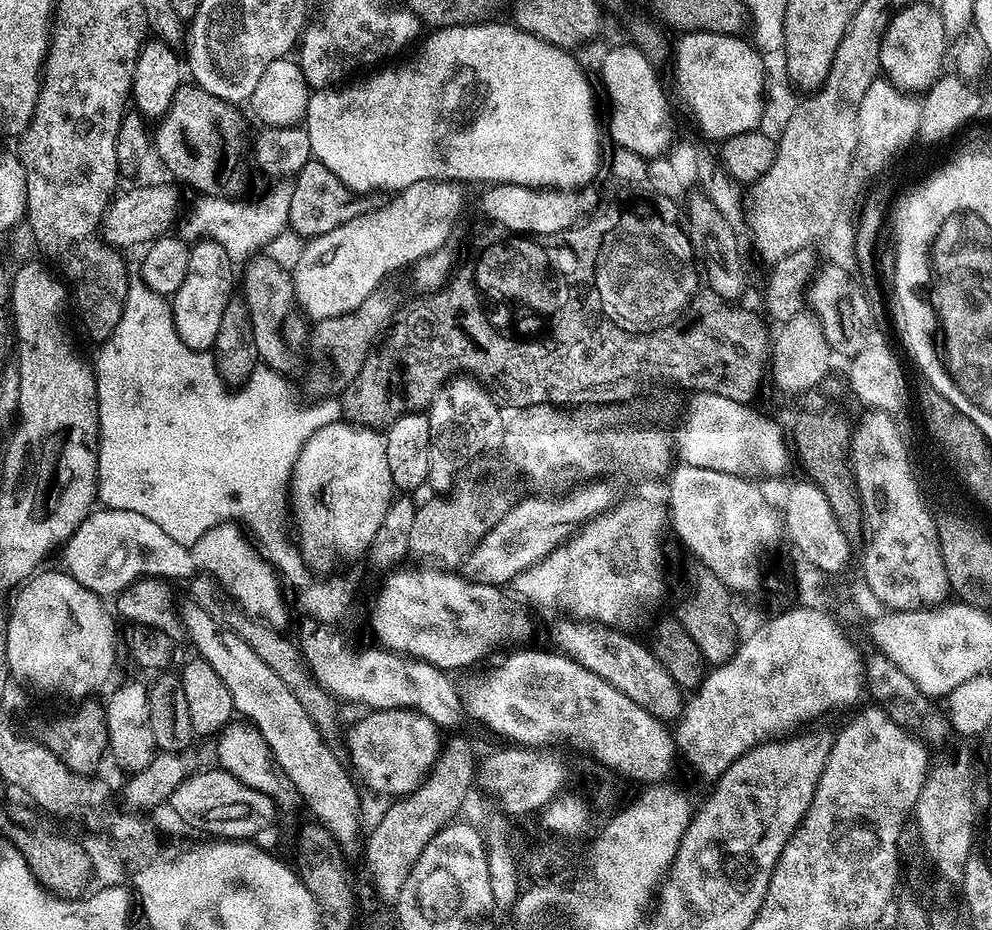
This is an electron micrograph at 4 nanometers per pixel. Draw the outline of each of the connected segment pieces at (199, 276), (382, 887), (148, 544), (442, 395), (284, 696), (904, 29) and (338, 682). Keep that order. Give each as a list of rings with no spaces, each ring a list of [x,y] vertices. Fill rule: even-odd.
[[[200,238],[189,247],[190,266],[186,282],[171,297],[172,317],[178,330],[178,338],[190,346],[190,350],[206,352],[216,347],[218,329],[222,323],[222,313],[226,311],[226,302],[234,299],[232,292],[232,270],[234,263],[230,260],[223,243],[219,239]]]
[[[456,736],[443,743],[440,753],[424,781],[408,795],[392,800],[392,805],[386,810],[382,822],[367,835],[368,841],[364,844],[364,868],[368,871],[368,880],[376,891],[376,896],[382,903],[388,906],[395,905],[406,878],[414,870],[415,863],[419,860],[426,844],[444,827],[450,825],[461,814],[460,807],[468,800],[468,791],[472,788],[472,782],[476,778],[476,754],[470,741],[462,736]]]
[[[103,507],[89,513],[62,546],[61,554],[64,558],[63,569],[75,583],[98,598],[114,598],[138,579],[157,578],[170,582],[177,582],[180,578],[191,579],[190,568],[194,564],[188,562],[191,556],[184,556],[184,547],[137,511]]]
[[[470,376],[452,377],[436,392],[426,410],[430,422],[430,474],[427,485],[433,493],[447,492],[466,465],[492,450],[488,448],[496,448],[503,442],[505,445],[508,429],[496,404],[497,399],[485,385],[483,387],[474,380],[477,379]]]
[[[197,611],[195,615],[188,620],[188,636],[196,647],[195,655],[214,666],[218,678],[222,678],[230,691],[233,709],[262,734],[276,764],[297,788],[299,799],[308,803],[309,810],[316,815],[313,817],[341,846],[348,846],[362,830],[359,814],[362,792],[357,781],[345,763],[343,766],[340,762],[329,741],[314,726],[313,720],[286,682],[242,638],[221,627],[217,617],[202,611]]]
[[[935,3],[907,4],[893,11],[884,30],[880,47],[880,71],[896,87],[910,94],[920,94],[931,88],[932,83],[940,79],[945,71],[944,55],[949,55],[950,37]]]
[[[317,623],[314,627],[301,634],[298,647],[313,680],[337,701],[365,704],[368,710],[415,710],[433,720],[441,730],[454,727],[460,715],[465,715],[465,705],[460,705],[460,696],[445,669],[436,668],[424,660],[387,651],[380,646],[356,652],[355,646],[339,632],[339,627],[327,623]]]

